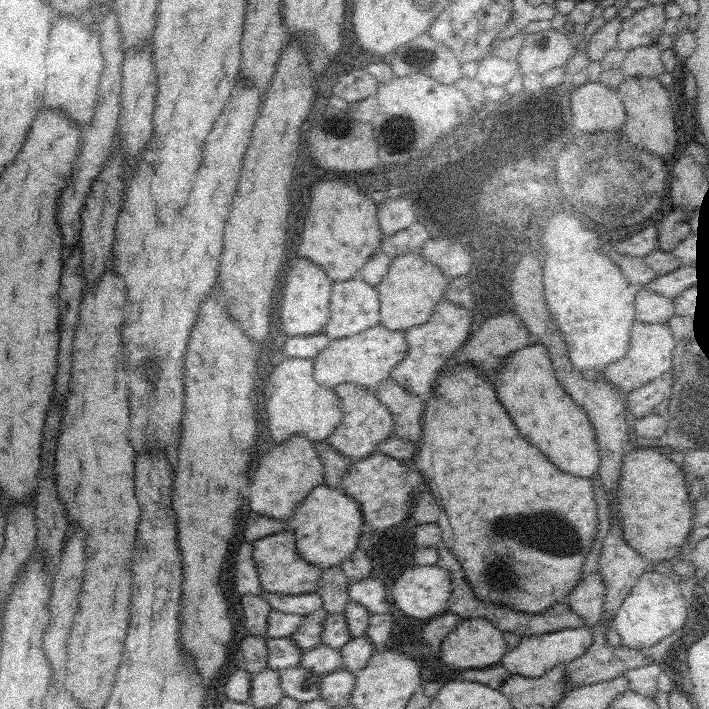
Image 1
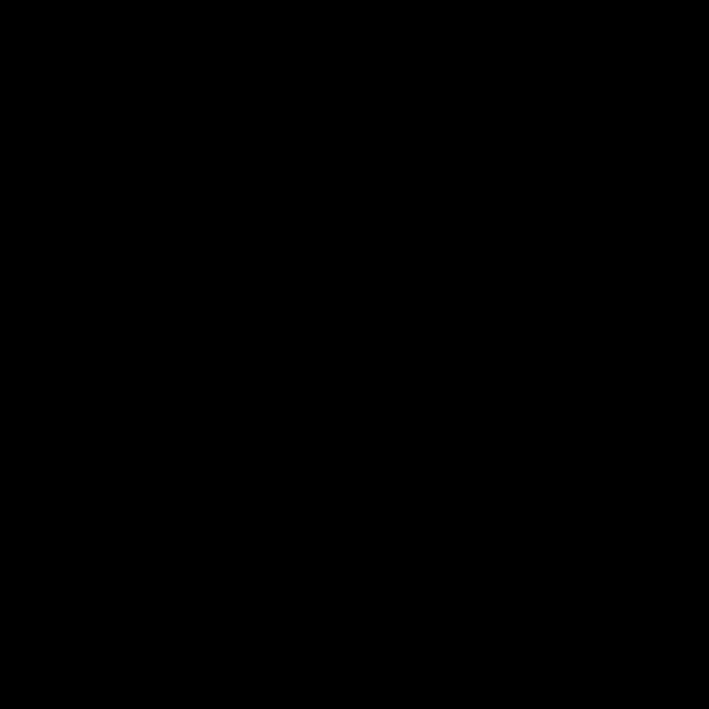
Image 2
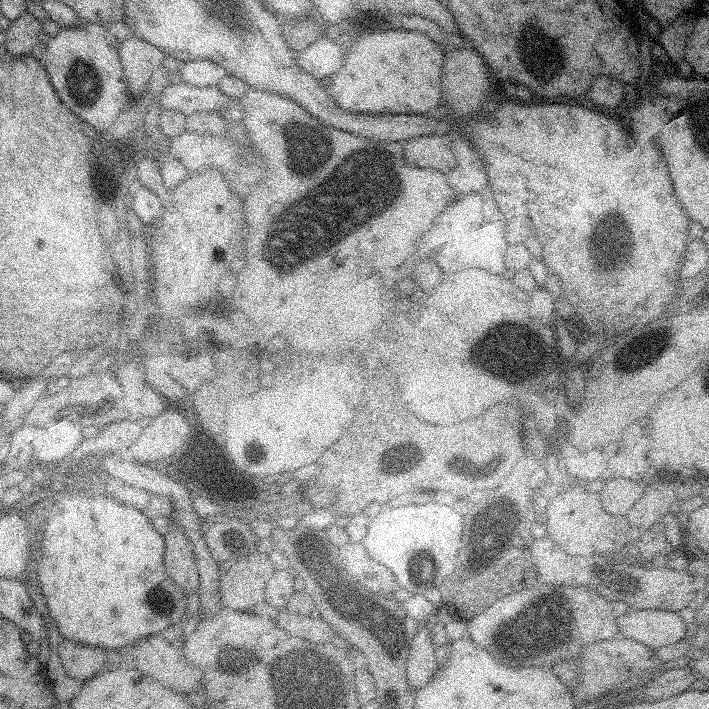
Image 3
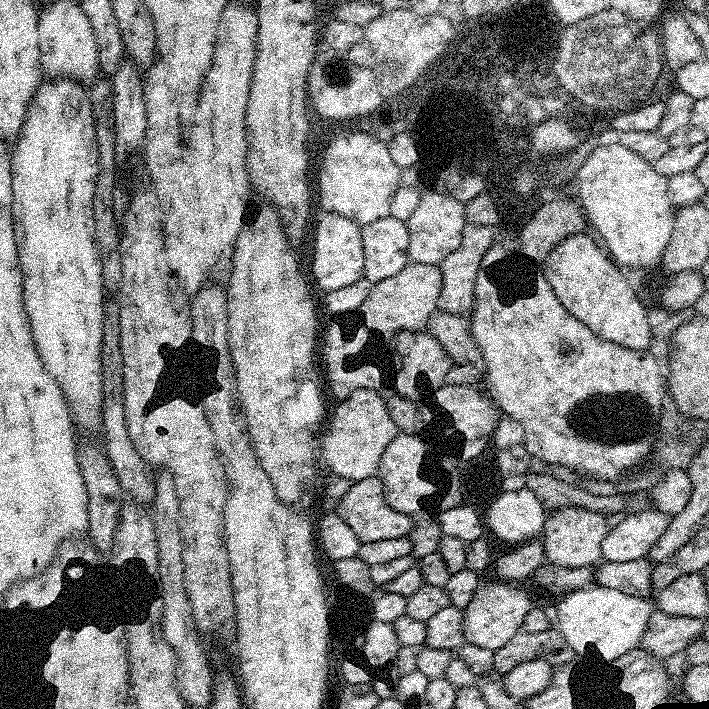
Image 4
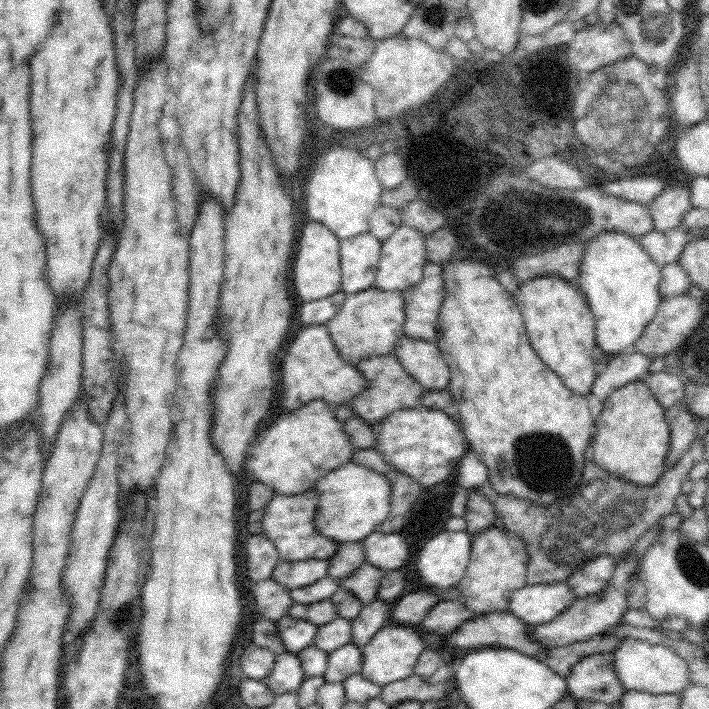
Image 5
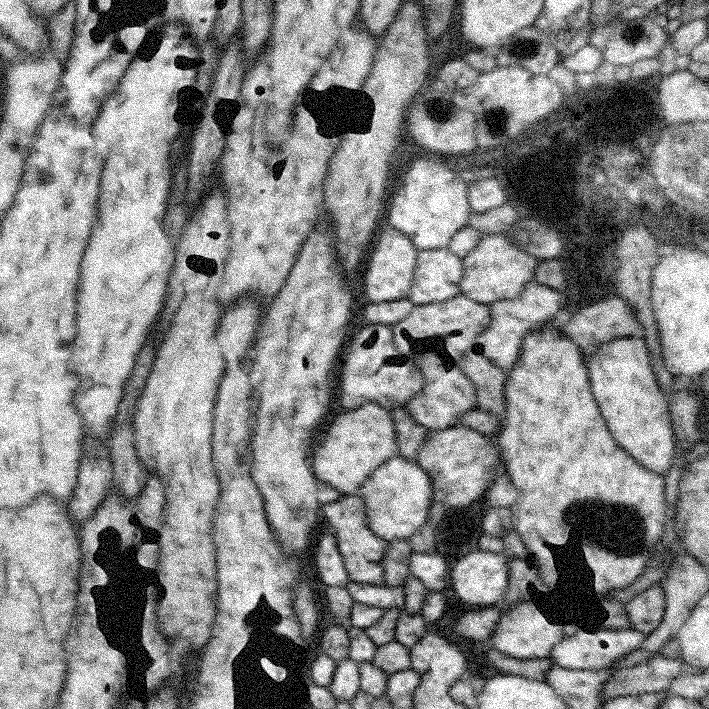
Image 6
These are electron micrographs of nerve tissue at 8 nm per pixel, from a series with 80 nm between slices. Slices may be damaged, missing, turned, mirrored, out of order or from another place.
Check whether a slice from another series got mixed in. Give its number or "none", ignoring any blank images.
3

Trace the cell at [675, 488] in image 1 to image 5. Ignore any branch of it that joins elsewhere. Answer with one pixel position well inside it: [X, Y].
[630, 436]

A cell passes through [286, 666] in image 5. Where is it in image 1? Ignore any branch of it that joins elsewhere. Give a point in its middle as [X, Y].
[267, 691]

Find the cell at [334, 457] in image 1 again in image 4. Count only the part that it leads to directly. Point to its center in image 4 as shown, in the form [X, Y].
[403, 410]

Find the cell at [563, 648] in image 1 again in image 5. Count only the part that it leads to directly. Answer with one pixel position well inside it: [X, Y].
[534, 605]

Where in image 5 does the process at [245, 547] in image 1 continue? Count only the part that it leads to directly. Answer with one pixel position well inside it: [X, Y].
[261, 556]

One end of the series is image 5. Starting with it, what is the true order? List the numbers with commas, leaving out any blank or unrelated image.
5, 4, 6, 1

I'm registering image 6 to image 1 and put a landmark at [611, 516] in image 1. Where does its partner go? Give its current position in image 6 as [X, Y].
[684, 524]

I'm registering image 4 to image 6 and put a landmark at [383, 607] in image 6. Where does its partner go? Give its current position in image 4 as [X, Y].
[408, 557]

